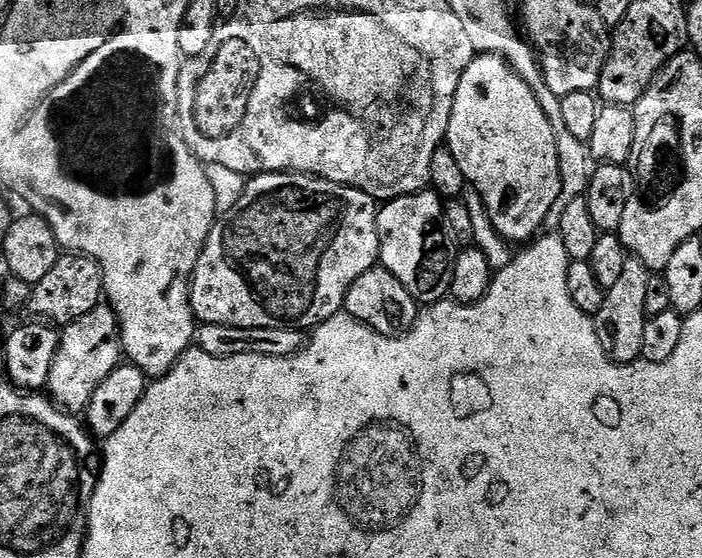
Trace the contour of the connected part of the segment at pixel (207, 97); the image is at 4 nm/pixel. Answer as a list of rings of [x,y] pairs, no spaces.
[[[243,37],[223,38],[216,45],[215,56],[205,65],[204,75],[196,80],[195,91],[190,102],[192,108],[185,118],[194,126],[194,135],[204,141],[229,141],[240,135],[243,119],[249,108],[249,100],[253,88],[257,84],[258,74],[261,73],[260,56],[251,44]]]

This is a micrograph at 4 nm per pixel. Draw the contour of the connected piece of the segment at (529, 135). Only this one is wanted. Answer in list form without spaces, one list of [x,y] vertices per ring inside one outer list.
[[[480,54],[470,62],[470,66],[466,66],[466,74],[462,74],[462,82],[458,82],[446,146],[458,161],[458,167],[462,169],[471,191],[473,188],[477,192],[475,195],[483,211],[484,208],[488,211],[488,220],[502,239],[523,245],[541,231],[540,227],[543,229],[547,225],[548,215],[560,190],[558,146],[554,142],[554,130],[550,130],[550,122],[546,122],[546,114],[542,114],[538,98],[530,94],[530,86],[526,86],[526,82],[514,74],[512,67],[501,56]]]

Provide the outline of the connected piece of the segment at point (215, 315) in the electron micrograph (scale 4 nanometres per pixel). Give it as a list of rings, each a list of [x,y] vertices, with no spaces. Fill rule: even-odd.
[[[264,170],[251,177],[245,183],[242,198],[238,198],[238,206],[234,206],[234,210],[227,213],[210,230],[208,240],[204,244],[204,253],[198,258],[192,271],[190,302],[197,321],[200,324],[213,324],[219,328],[316,329],[322,322],[326,322],[331,316],[340,313],[350,286],[354,286],[354,282],[358,282],[358,278],[362,278],[362,274],[366,274],[366,270],[377,267],[380,259],[377,211],[378,202],[370,194],[345,184],[322,180],[318,176],[305,176],[302,172],[289,172],[287,170]]]

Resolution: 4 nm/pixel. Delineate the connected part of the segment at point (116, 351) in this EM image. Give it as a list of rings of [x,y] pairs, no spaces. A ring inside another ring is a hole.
[[[102,302],[90,310],[90,314],[82,314],[82,318],[63,325],[58,354],[54,356],[54,366],[50,366],[47,395],[57,408],[63,408],[67,413],[83,413],[90,398],[94,398],[94,390],[98,390],[103,380],[121,363],[120,323],[114,310]]]

